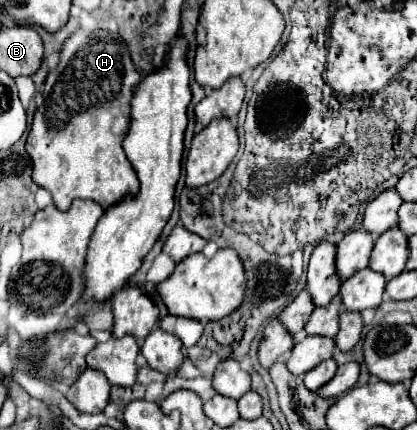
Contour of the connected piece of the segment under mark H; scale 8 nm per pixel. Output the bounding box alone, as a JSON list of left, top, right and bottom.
[26,29,142,211]

